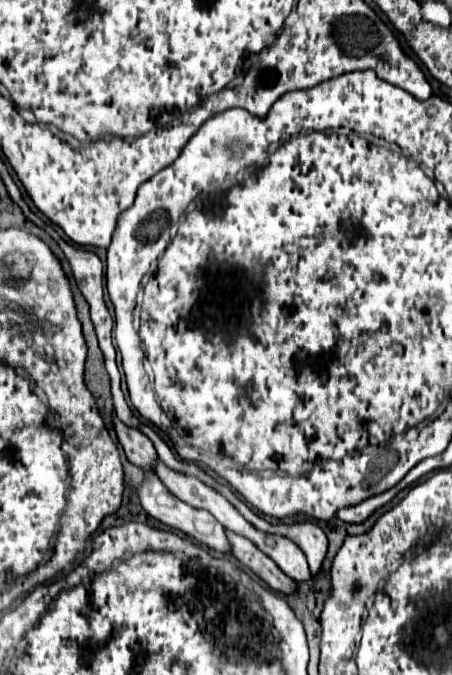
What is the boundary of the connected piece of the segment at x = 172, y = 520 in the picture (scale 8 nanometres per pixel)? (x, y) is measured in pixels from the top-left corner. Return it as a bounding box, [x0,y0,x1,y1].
[138,471,230,551]

